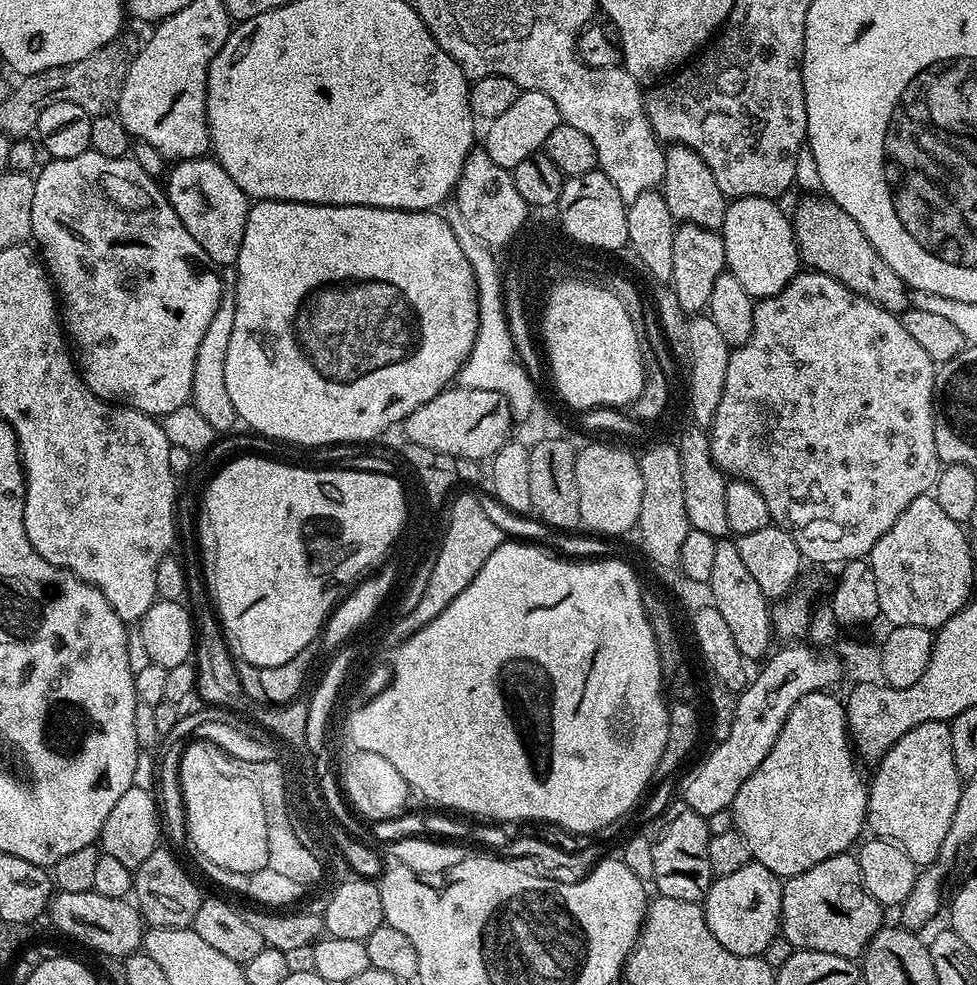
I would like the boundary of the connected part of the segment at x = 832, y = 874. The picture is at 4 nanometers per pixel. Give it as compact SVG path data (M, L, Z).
M851 851L839 852L826 858L826 862L818 862L818 866L810 866L810 870L802 870L802 874L787 877L783 885L780 932L792 943L793 949L818 950L822 954L838 954L847 960L856 960L863 957L868 943L885 923L885 909L866 890L860 861Z

